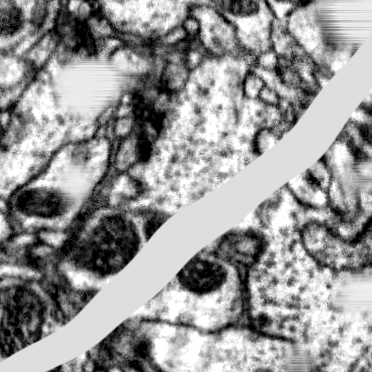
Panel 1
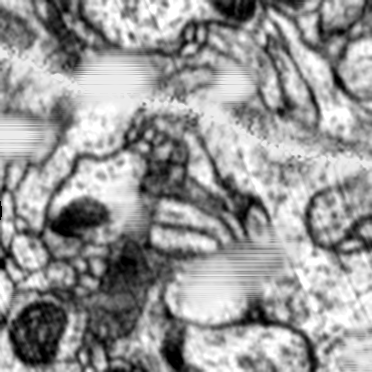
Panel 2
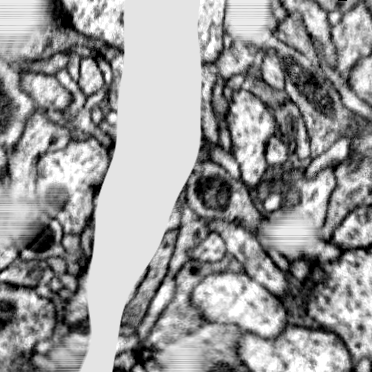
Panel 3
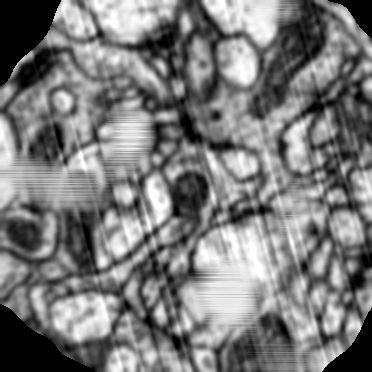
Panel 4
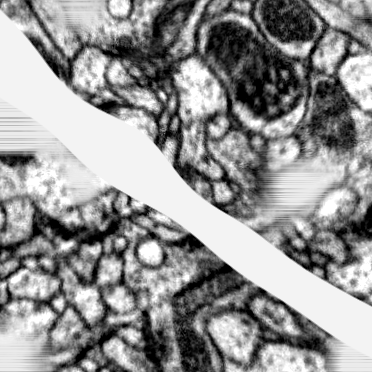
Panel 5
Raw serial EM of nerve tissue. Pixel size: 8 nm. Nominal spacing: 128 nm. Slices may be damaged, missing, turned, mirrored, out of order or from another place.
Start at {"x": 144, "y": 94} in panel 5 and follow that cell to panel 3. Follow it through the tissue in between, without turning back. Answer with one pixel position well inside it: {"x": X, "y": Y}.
{"x": 47, "y": 93}

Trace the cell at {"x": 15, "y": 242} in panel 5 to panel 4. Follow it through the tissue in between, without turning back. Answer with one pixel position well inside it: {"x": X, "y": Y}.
{"x": 319, "y": 288}

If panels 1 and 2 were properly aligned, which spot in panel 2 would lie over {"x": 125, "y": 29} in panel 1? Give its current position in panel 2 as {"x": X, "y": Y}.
{"x": 127, "y": 40}

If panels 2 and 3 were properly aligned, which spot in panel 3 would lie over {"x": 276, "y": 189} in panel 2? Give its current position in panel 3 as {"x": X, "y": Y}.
{"x": 288, "y": 189}

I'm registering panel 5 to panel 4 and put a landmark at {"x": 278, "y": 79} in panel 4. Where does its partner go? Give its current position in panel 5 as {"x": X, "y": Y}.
{"x": 182, "y": 337}

